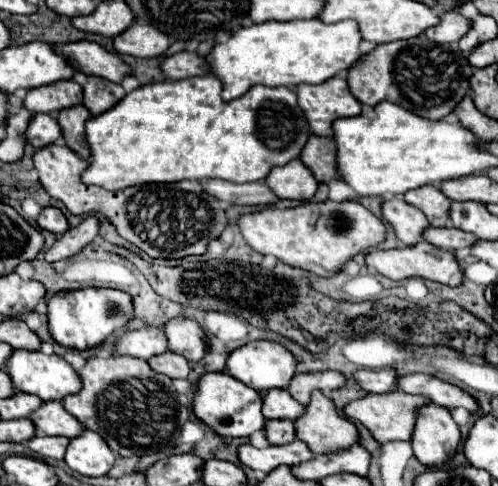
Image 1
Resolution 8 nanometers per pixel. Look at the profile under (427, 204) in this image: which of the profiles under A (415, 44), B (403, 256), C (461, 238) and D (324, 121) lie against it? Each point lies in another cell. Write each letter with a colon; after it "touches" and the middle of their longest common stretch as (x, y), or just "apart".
A: apart
B: apart
C: touches (439, 226)
D: apart

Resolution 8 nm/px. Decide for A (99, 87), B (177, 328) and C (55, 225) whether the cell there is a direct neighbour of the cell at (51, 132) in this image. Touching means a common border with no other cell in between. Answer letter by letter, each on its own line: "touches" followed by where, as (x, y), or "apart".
A: apart
B: apart
C: apart

